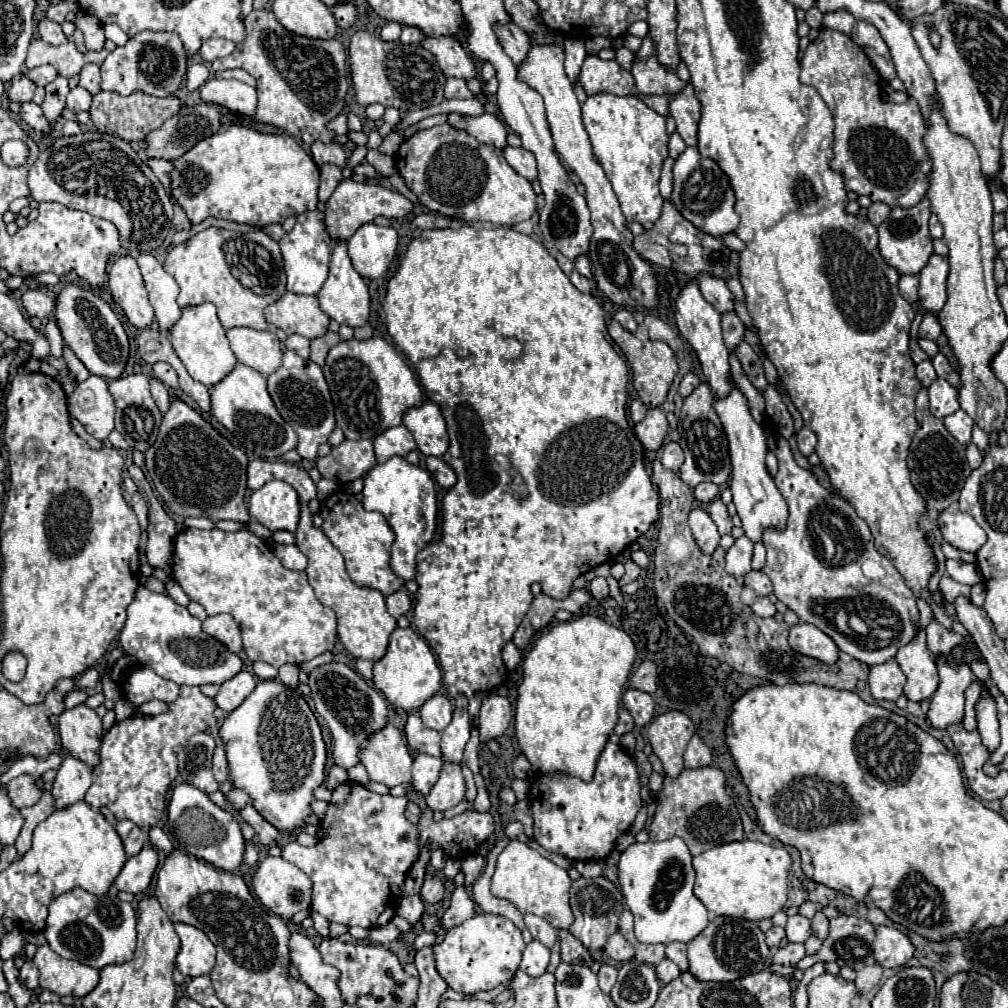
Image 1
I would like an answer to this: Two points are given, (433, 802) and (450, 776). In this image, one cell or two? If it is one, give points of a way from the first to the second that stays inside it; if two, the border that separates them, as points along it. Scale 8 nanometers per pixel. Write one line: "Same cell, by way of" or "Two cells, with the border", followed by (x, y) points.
Same cell, by way of (437, 790)

